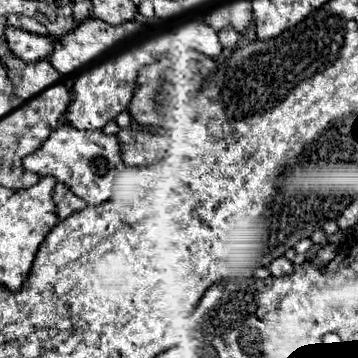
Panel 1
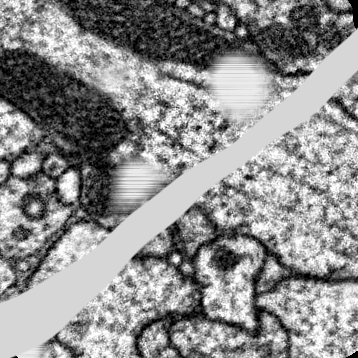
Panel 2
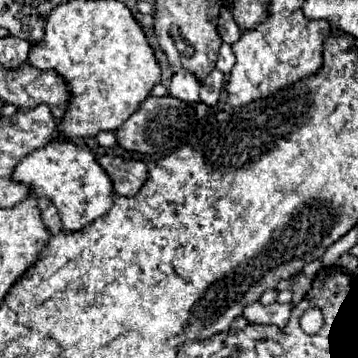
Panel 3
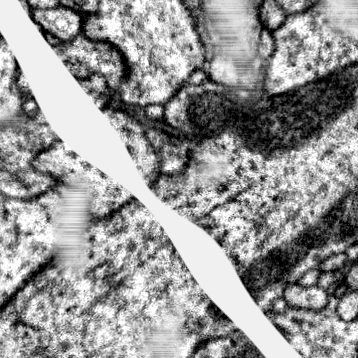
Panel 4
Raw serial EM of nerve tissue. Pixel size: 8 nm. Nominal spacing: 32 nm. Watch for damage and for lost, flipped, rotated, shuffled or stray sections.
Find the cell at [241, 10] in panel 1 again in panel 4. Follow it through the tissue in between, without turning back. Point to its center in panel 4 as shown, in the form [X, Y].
[267, 46]

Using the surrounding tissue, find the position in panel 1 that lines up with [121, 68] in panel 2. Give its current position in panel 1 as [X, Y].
[286, 140]

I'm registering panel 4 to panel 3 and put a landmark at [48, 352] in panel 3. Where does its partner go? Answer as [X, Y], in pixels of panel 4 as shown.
[50, 351]

